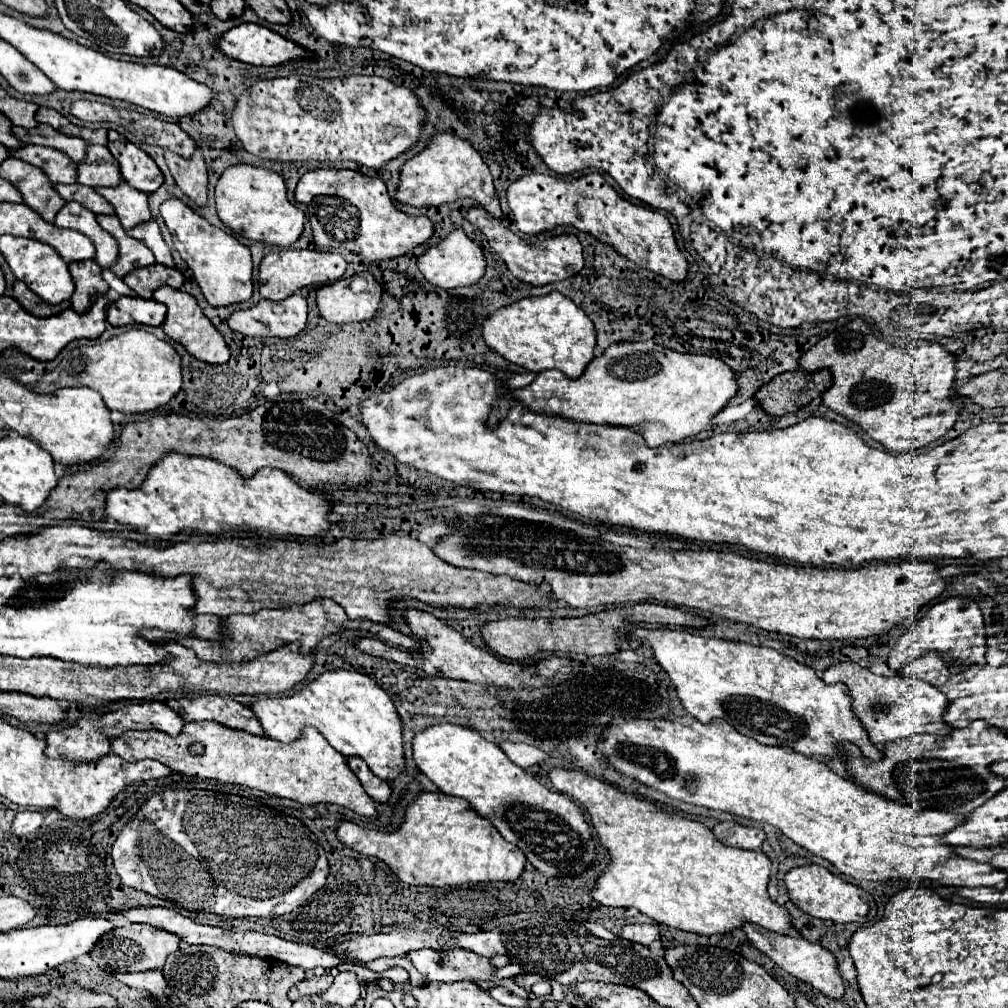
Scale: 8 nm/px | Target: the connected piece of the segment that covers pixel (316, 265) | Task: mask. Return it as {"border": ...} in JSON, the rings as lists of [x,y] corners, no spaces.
{"border":[[[282,250],[270,252],[262,258],[260,264],[260,296],[272,302],[280,302],[294,294],[304,286],[322,286],[340,280],[346,272],[346,260],[336,252],[320,252],[320,250]]]}

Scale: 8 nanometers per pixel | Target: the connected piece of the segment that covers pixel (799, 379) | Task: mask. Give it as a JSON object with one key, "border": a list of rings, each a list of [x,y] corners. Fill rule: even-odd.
{"border":[[[828,370],[818,372],[784,372],[768,386],[762,386],[754,396],[768,416],[784,416],[804,408],[812,398],[820,396],[832,384]]]}

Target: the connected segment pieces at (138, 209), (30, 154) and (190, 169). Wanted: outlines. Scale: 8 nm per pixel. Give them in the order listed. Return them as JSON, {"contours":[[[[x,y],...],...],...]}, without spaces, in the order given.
{"contours":[[[[126,182],[118,184],[118,186],[110,186],[110,188],[98,186],[94,190],[112,204],[114,214],[120,218],[120,224],[124,226],[124,230],[134,228],[136,224],[152,218],[152,214],[148,210],[148,196],[144,192],[138,192],[136,188],[128,186]]],[[[30,144],[18,150],[10,150],[10,156],[40,168],[52,184],[56,182],[74,184],[76,182],[76,164],[68,156],[64,156],[60,150],[50,150],[44,146]]],[[[196,148],[194,156],[190,160],[166,150],[166,166],[174,178],[174,182],[180,186],[180,190],[196,204],[196,206],[206,206],[206,184],[208,184],[208,176],[206,176],[206,164],[202,158],[200,148]]]]}

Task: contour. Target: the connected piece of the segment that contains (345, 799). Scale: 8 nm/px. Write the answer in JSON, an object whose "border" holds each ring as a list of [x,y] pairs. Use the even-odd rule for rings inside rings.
{"border":[[[188,722],[176,738],[158,730],[126,732],[112,740],[112,752],[128,762],[152,758],[186,776],[212,778],[222,784],[238,784],[278,798],[290,798],[300,804],[338,804],[360,816],[378,818],[376,802],[364,792],[346,758],[336,752],[314,728],[306,728],[296,742],[284,744],[272,738],[232,730],[216,722]],[[194,742],[204,744],[202,754],[190,752]]]}

